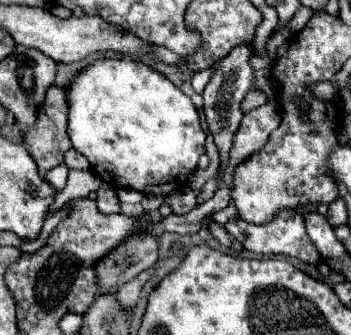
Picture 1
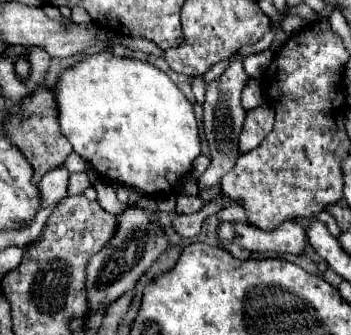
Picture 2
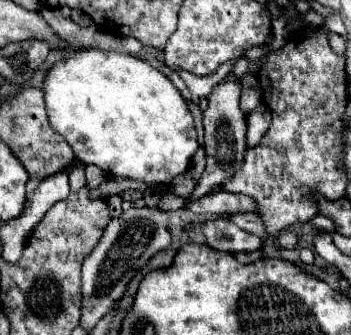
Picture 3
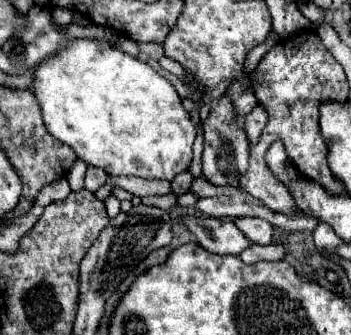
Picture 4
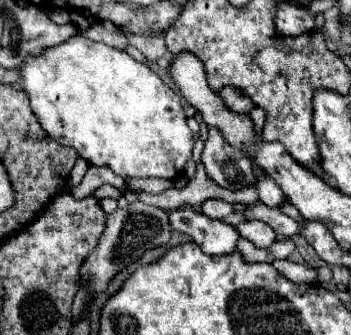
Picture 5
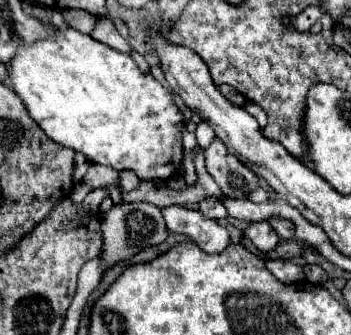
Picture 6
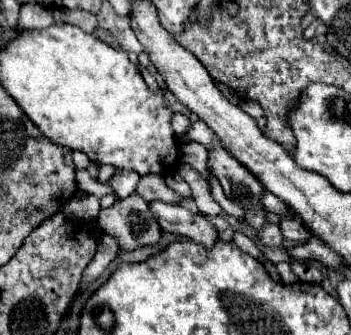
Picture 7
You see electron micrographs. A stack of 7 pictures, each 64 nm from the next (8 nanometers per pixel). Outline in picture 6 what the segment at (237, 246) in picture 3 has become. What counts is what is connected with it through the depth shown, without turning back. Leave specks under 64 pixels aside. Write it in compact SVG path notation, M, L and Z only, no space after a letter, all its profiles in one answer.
M166 206L160 210L170 232L188 236L208 254L218 254L230 244L228 230L198 210L188 210L184 206Z

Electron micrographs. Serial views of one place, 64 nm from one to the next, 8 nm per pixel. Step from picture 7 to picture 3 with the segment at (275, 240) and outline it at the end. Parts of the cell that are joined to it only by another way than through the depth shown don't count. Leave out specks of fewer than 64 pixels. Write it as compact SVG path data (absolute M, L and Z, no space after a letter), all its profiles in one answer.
M230 214L228 216L236 226L240 226L240 228L244 228L246 232L252 232L254 236L260 236L260 240L262 242L266 242L268 240L268 232L266 232L266 228L264 228L264 224L262 224L262 220L260 220L260 216L256 216L256 214Z

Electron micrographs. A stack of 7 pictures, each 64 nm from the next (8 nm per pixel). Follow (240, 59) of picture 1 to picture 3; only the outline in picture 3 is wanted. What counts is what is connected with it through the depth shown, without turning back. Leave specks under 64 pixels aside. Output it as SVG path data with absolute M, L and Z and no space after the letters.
M226 78L224 82L220 82L208 96L208 110L204 112L206 168L196 190L192 192L192 200L206 196L212 186L224 184L224 180L230 180L240 170L240 164L246 152L246 122L238 106L238 100L240 100L240 84L234 78Z

